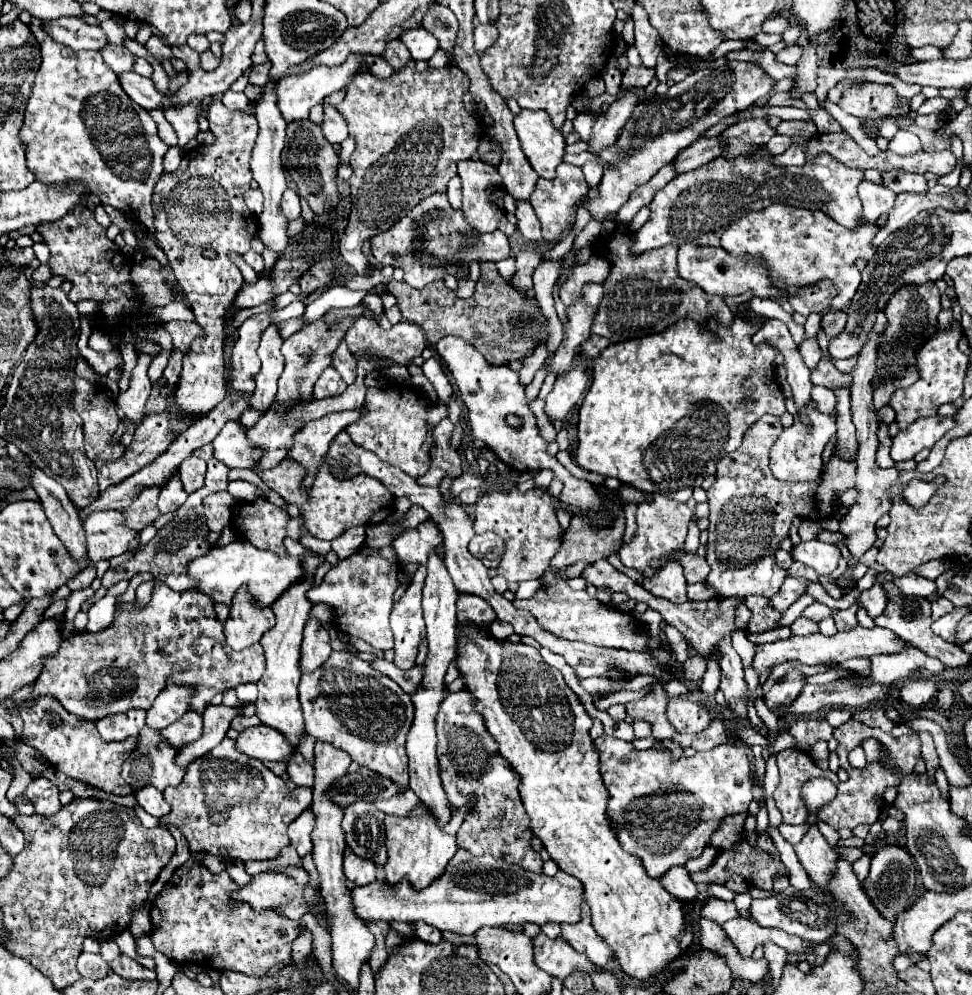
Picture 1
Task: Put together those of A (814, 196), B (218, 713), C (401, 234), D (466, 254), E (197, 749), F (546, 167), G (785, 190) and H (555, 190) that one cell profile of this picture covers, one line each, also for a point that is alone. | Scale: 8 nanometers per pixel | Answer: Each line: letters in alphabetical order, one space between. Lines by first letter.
A G
B E
C D
F
H

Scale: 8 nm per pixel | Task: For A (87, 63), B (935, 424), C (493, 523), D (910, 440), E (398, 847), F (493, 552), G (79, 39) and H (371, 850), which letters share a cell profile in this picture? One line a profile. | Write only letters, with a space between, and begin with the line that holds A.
A
B D
C
E
F
G
H

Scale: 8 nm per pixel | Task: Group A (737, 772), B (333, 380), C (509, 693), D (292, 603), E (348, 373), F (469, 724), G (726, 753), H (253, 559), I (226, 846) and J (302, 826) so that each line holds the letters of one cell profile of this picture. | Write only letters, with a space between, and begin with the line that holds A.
A G
B
C
D
E
F
H
I
J

